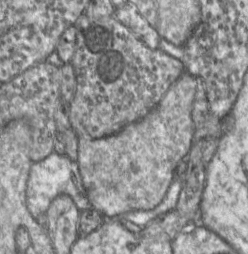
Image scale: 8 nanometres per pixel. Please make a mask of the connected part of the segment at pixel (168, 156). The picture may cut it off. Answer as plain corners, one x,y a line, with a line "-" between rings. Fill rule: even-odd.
185,71
144,118
107,137
97,139
78,136
77,162
92,208
104,217
113,217
133,210
151,210
163,200
176,177
178,164
188,156
194,142
192,109
196,90
196,78

